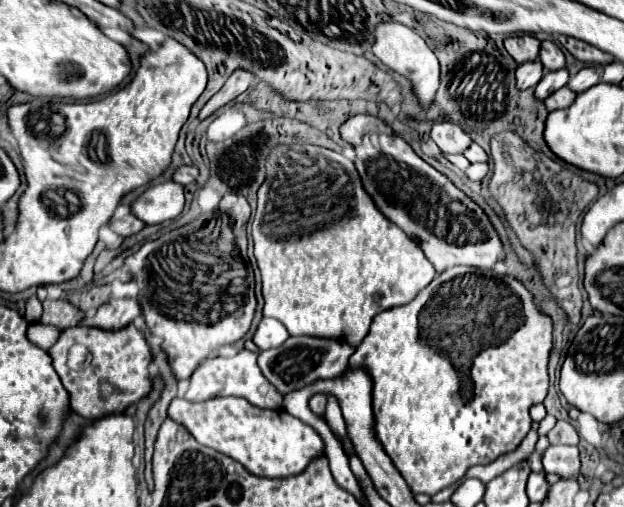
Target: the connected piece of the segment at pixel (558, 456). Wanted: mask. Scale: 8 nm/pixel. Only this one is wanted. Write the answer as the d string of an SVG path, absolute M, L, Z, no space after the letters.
M550 445L542 457L546 473L554 473L560 479L578 477L580 471L580 453L576 445Z

